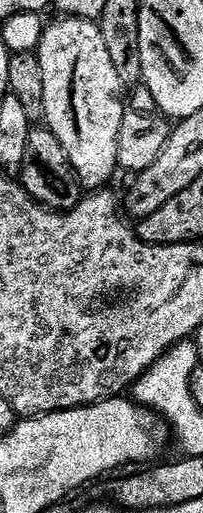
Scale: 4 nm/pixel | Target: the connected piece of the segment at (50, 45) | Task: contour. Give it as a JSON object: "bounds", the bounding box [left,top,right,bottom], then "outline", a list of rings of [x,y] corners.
{"bounds":[36,17,128,193],"outline":[[[65,17],[55,18],[55,23],[50,23],[45,28],[42,40],[36,50],[38,60],[40,61],[40,73],[44,73],[44,101],[42,102],[42,114],[44,116],[45,126],[49,127],[52,133],[56,133],[56,141],[64,145],[64,153],[68,153],[68,161],[72,169],[78,174],[78,179],[82,182],[83,188],[87,192],[93,193],[99,189],[105,188],[110,178],[115,178],[118,166],[118,142],[120,141],[120,125],[124,121],[128,110],[127,100],[124,98],[124,85],[116,73],[116,68],[112,65],[112,60],[108,49],[104,46],[104,33],[98,28],[97,22],[92,19],[67,19]]]}

